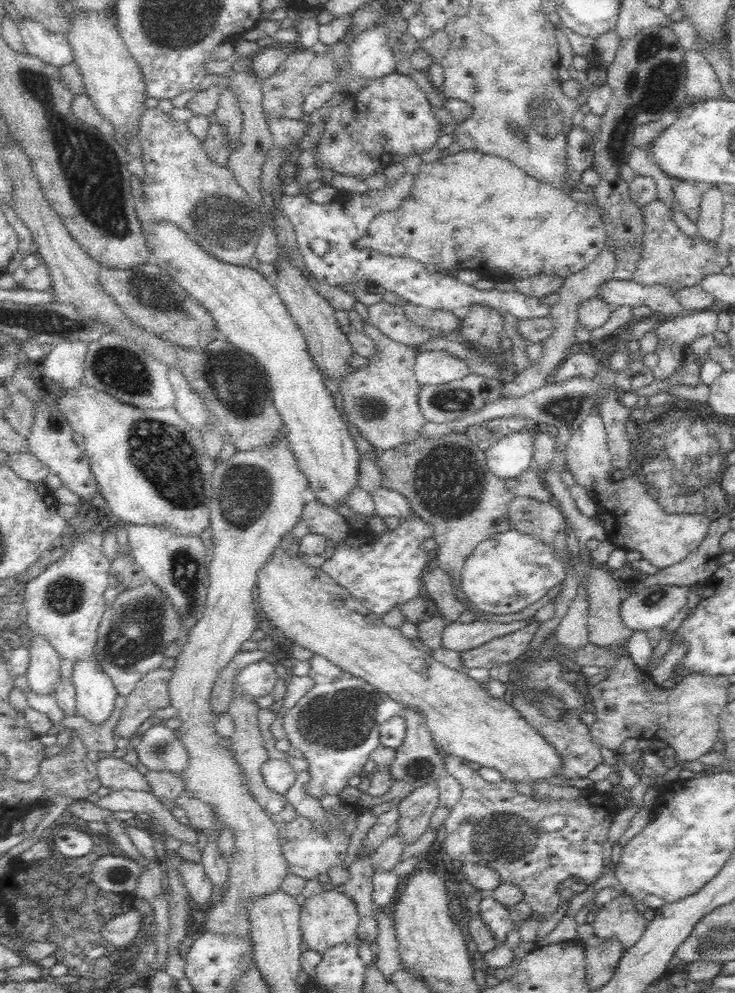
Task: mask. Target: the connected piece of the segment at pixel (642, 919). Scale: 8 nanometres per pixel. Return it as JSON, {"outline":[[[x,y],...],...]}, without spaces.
{"outline":[[[621,894],[610,902],[597,906],[596,919],[592,924],[598,938],[618,939],[624,951],[640,940],[649,920],[636,909],[632,899],[628,894]]]}

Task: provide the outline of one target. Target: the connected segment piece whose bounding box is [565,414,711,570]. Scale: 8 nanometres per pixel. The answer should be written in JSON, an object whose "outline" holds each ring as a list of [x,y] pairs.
{"outline":[[[590,414],[565,444],[565,464],[574,481],[584,488],[596,506],[597,520],[606,530],[607,541],[625,551],[638,550],[652,566],[662,570],[684,560],[703,540],[710,518],[703,514],[668,514],[652,498],[649,486],[636,476],[609,480],[612,459],[607,432],[600,414]]]}

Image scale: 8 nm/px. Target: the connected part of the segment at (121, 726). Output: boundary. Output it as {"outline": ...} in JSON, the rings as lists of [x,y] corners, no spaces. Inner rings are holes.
{"outline":[[[157,668],[148,672],[127,697],[113,738],[130,738],[139,726],[158,710],[171,706],[169,680],[172,669]]]}

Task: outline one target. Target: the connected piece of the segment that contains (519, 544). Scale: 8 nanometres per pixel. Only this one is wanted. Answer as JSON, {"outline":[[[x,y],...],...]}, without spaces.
{"outline":[[[510,529],[482,540],[465,560],[461,590],[474,607],[487,614],[514,614],[544,598],[566,578],[560,555],[532,535]]]}

